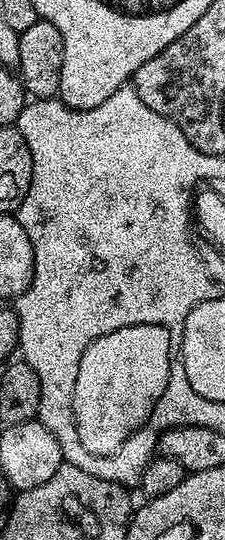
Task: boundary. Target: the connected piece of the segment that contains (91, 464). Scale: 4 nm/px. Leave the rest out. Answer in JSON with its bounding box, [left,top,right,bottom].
[37,401,165,487]

